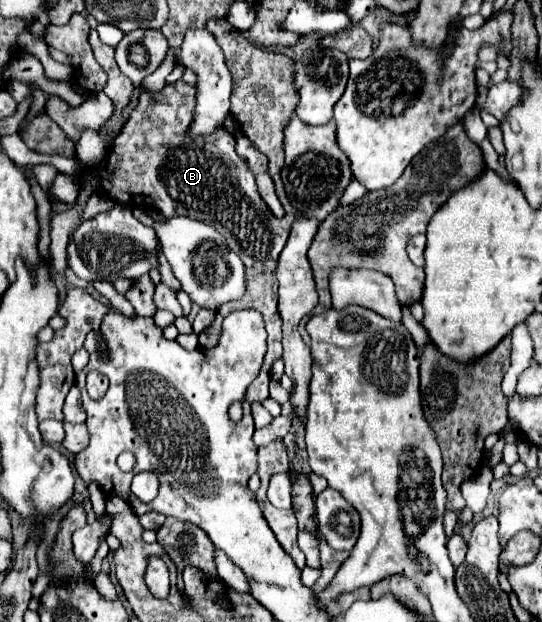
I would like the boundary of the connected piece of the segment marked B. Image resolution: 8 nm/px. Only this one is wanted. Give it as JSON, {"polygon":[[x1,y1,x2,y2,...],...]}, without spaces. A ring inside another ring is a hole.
{"polygon":[[183,80,167,84,161,92,145,92,139,88,139,104,131,112,129,122,121,128,105,160,97,168,81,168,79,180,89,178,97,190,119,204,153,204,163,216,183,214,193,220,211,224,229,242,231,250,243,260,247,272,247,292,235,304,223,304,215,322,199,334,199,346,211,348,221,334,221,322,227,314,241,308,255,308,265,318,269,334,263,368,247,390,247,400,263,402,269,398,269,370,281,358,281,316,277,312,277,278,275,268,285,248,293,216,277,218,263,202,255,176,245,158,235,152,235,138,223,126,207,136,189,136,195,112,195,86]]}

